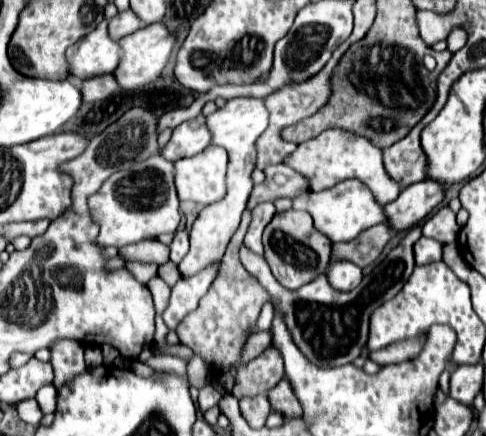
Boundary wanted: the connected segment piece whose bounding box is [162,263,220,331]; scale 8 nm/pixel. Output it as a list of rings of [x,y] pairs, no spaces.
[[[220,263],[208,265],[208,269],[202,269],[192,277],[180,277],[180,281],[172,287],[170,303],[162,313],[162,319],[170,331],[174,331],[180,325],[180,321],[198,307],[198,301],[210,289],[218,269]]]

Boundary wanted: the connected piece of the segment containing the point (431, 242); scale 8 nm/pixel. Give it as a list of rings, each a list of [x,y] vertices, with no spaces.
[[[420,237],[414,245],[414,257],[416,257],[416,265],[436,263],[442,259],[442,243],[438,243],[436,239]]]

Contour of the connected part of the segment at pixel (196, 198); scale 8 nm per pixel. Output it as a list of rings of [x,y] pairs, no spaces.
[[[210,145],[200,155],[178,159],[174,163],[178,199],[204,207],[220,201],[226,193],[226,163],[228,155],[216,145]]]

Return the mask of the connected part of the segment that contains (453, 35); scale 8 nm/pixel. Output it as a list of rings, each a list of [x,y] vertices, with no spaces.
[[[454,27],[452,31],[450,31],[450,35],[448,35],[448,49],[454,53],[454,51],[458,51],[458,49],[462,49],[464,47],[464,43],[466,43],[466,31],[462,29],[462,27]]]

